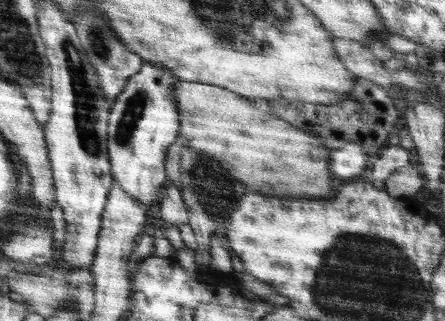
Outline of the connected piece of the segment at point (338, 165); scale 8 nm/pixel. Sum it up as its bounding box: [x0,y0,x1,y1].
[329,143,367,177]

